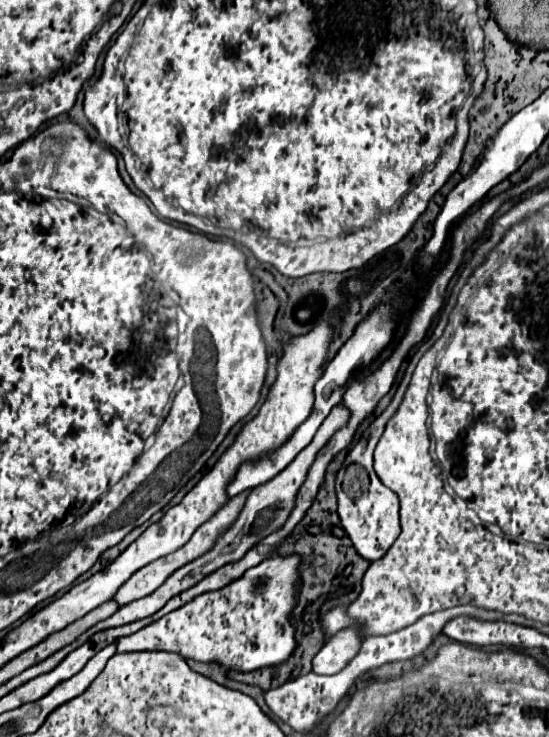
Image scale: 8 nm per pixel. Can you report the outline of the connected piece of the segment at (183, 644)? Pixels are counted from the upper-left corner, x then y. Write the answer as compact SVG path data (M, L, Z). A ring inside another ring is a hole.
M298 555L270 557L268 561L248 569L240 579L232 581L224 589L202 593L148 627L118 639L116 653L172 651L184 659L192 657L200 663L218 661L226 669L236 671L254 671L278 665L286 661L296 647L290 613L302 587L298 565Z

